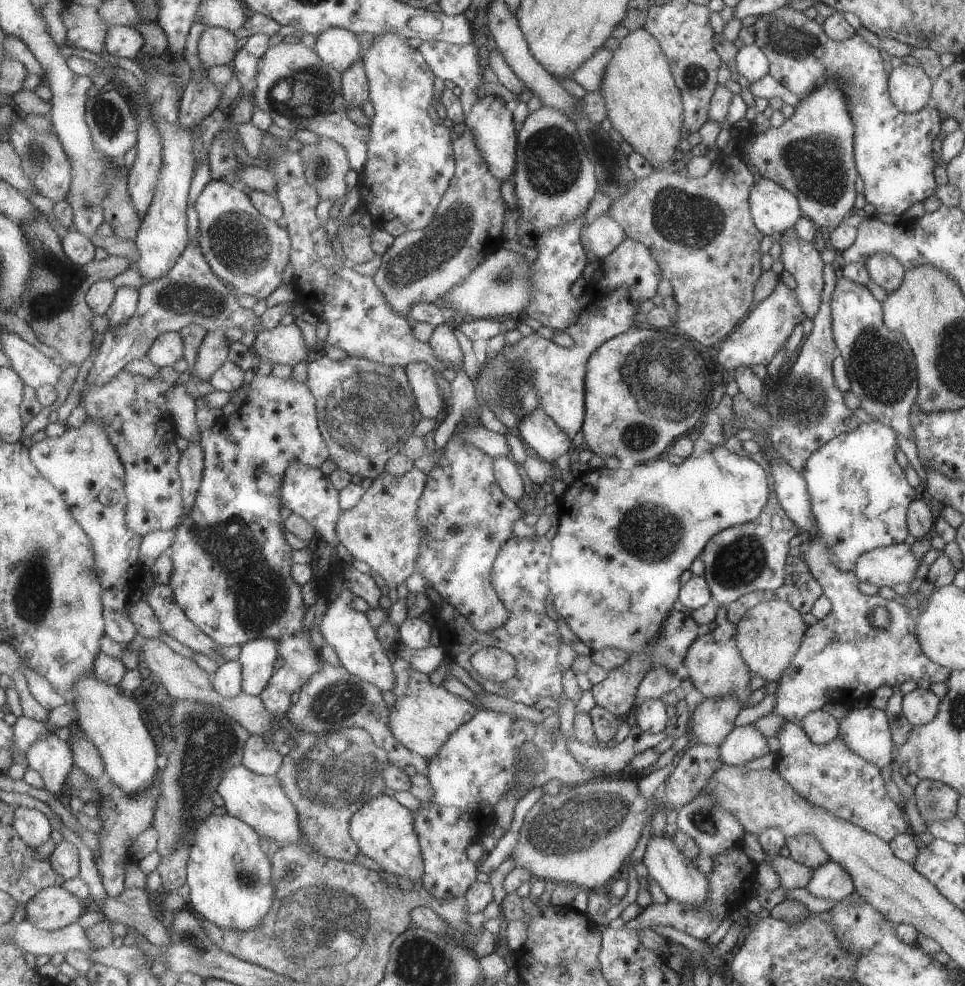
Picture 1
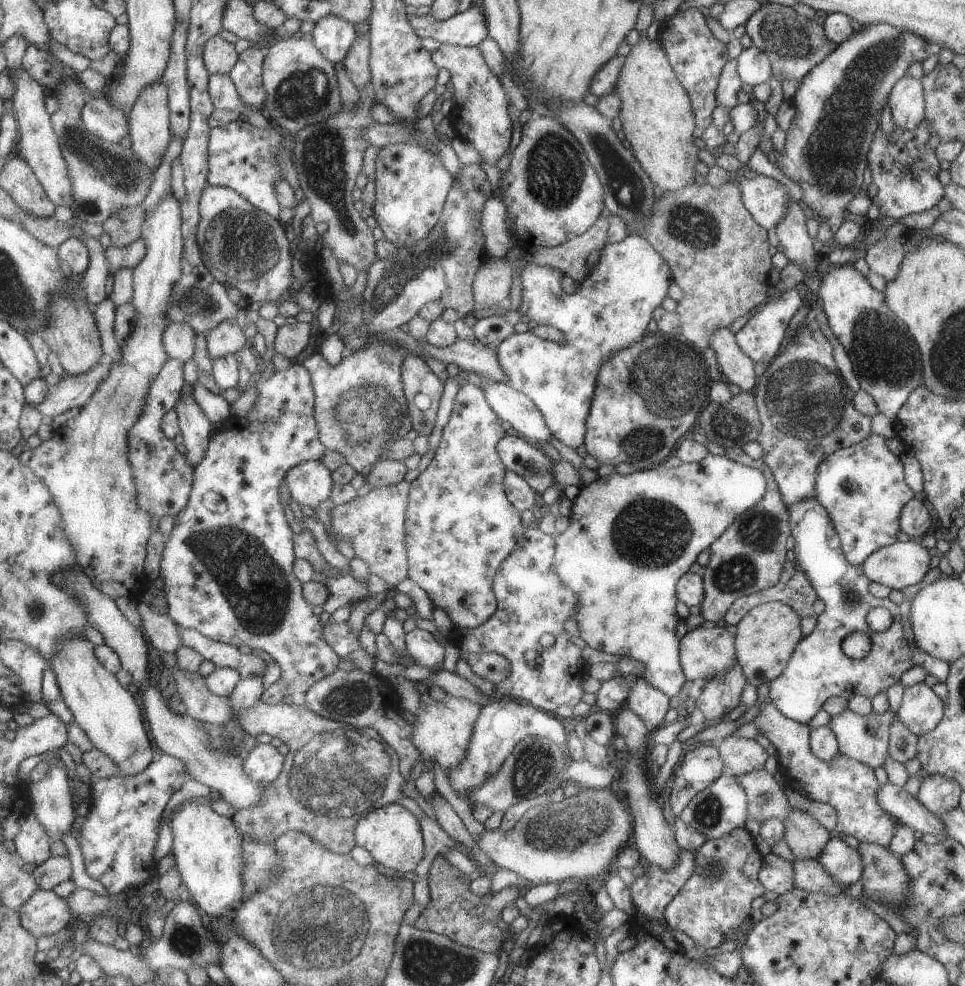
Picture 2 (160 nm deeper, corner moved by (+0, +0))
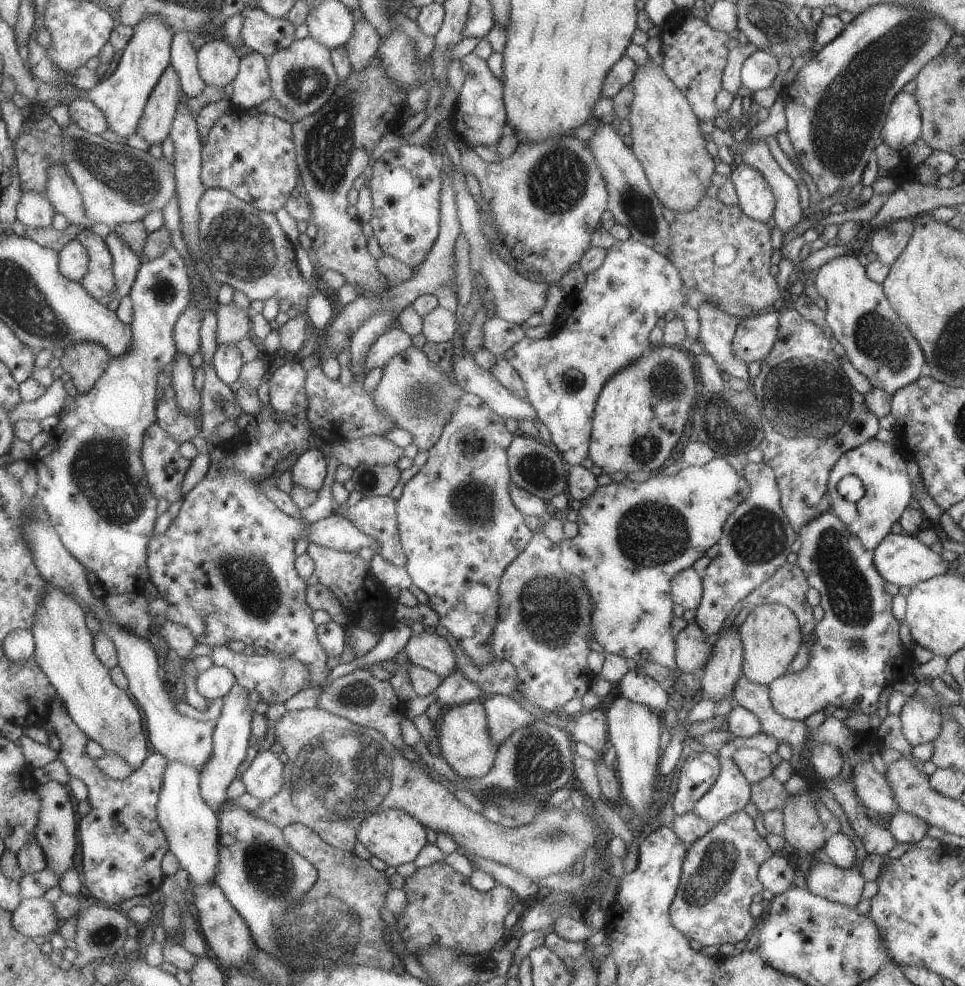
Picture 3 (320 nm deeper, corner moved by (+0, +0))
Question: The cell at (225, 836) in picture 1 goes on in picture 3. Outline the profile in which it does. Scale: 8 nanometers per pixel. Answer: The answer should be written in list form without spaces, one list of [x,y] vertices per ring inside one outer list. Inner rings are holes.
[[[170,760],[164,772],[158,817],[170,844],[170,852],[190,874],[193,885],[216,883],[220,870],[220,818],[201,792],[201,770],[194,764]]]

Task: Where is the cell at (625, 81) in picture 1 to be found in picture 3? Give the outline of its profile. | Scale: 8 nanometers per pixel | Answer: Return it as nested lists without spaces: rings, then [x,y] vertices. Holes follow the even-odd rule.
[[[650,59],[643,66],[636,66],[633,80],[634,97],[630,104],[628,122],[630,123],[631,150],[635,158],[641,163],[650,187],[663,208],[673,210],[674,213],[685,213],[693,210],[701,198],[705,197],[705,190],[711,185],[713,174],[712,156],[705,150],[706,142],[702,140],[699,131],[699,121],[691,110],[684,94],[669,80],[662,66],[656,66]]]

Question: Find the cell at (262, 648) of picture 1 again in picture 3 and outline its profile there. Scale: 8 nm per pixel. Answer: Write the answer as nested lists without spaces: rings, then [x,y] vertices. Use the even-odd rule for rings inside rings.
[[[238,682],[237,686],[224,698],[224,707],[220,720],[216,724],[214,732],[214,751],[212,757],[205,763],[201,775],[201,792],[204,799],[215,811],[225,804],[227,790],[233,784],[233,780],[239,776],[239,766],[247,758],[247,750],[251,748],[251,718],[254,715],[254,705],[249,702],[249,691]]]

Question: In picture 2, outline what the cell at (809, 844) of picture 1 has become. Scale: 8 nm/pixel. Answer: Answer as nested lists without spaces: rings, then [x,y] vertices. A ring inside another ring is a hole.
[[[792,808],[782,821],[789,850],[795,859],[817,859],[831,834],[807,812]]]

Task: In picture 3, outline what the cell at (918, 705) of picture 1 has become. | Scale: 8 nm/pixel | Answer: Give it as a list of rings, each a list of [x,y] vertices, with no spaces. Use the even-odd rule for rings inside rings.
[[[919,695],[903,699],[898,717],[902,724],[903,736],[912,747],[932,742],[939,734],[942,723],[939,710],[925,706],[923,696]]]

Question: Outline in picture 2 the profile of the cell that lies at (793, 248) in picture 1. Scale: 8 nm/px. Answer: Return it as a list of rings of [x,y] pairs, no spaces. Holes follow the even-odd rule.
[[[789,196],[784,217],[781,217],[781,220],[774,226],[778,242],[783,246],[783,253],[788,259],[788,262],[791,261],[799,263],[804,268],[804,274],[814,271],[815,265],[819,260],[819,254],[813,251],[813,247],[811,245],[813,239],[807,232],[805,221],[805,214],[803,213],[801,206],[797,204],[796,200],[791,199]]]

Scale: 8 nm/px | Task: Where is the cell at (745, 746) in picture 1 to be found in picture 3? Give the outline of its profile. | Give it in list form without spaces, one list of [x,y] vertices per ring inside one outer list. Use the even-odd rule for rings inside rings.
[[[739,749],[729,754],[729,758],[737,765],[750,785],[757,784],[771,775],[772,767],[768,754],[760,750]]]

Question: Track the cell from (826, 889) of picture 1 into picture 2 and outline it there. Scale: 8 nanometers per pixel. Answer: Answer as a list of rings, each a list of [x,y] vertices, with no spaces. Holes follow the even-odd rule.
[[[838,835],[830,837],[817,859],[834,879],[845,886],[862,876],[863,861],[857,850],[847,846]]]

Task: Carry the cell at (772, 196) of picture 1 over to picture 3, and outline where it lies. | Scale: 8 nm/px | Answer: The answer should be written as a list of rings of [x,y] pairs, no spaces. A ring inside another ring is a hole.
[[[742,162],[727,178],[732,182],[739,208],[745,216],[762,223],[772,217],[775,199],[758,170]]]

